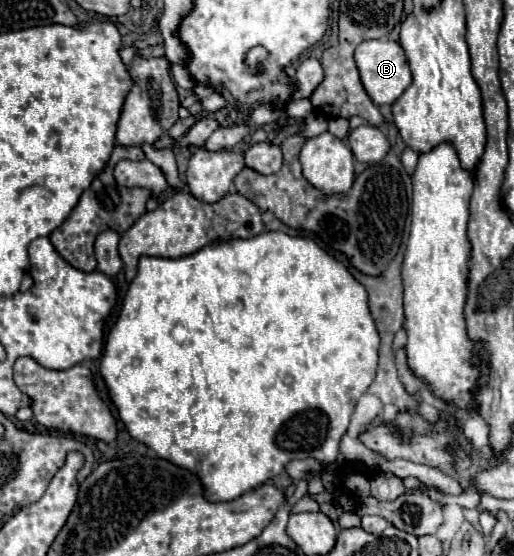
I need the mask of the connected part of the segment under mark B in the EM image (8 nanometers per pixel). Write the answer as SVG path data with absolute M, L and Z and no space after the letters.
M387 38L361 42L355 50L355 62L357 62L359 74L361 74L361 82L369 94L369 98L377 106L393 104L411 84L411 70L409 70L405 52L399 42L391 42Z

